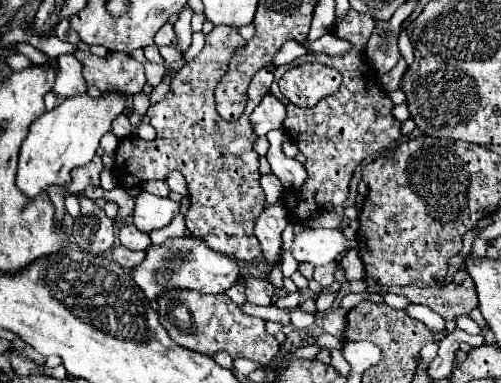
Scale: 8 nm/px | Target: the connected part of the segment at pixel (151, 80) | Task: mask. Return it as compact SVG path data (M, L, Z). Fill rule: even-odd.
M147 61L147 63L145 63L145 77L147 77L147 83L149 83L151 87L157 87L159 81L163 79L165 69L167 69L165 65L157 65L157 63Z

